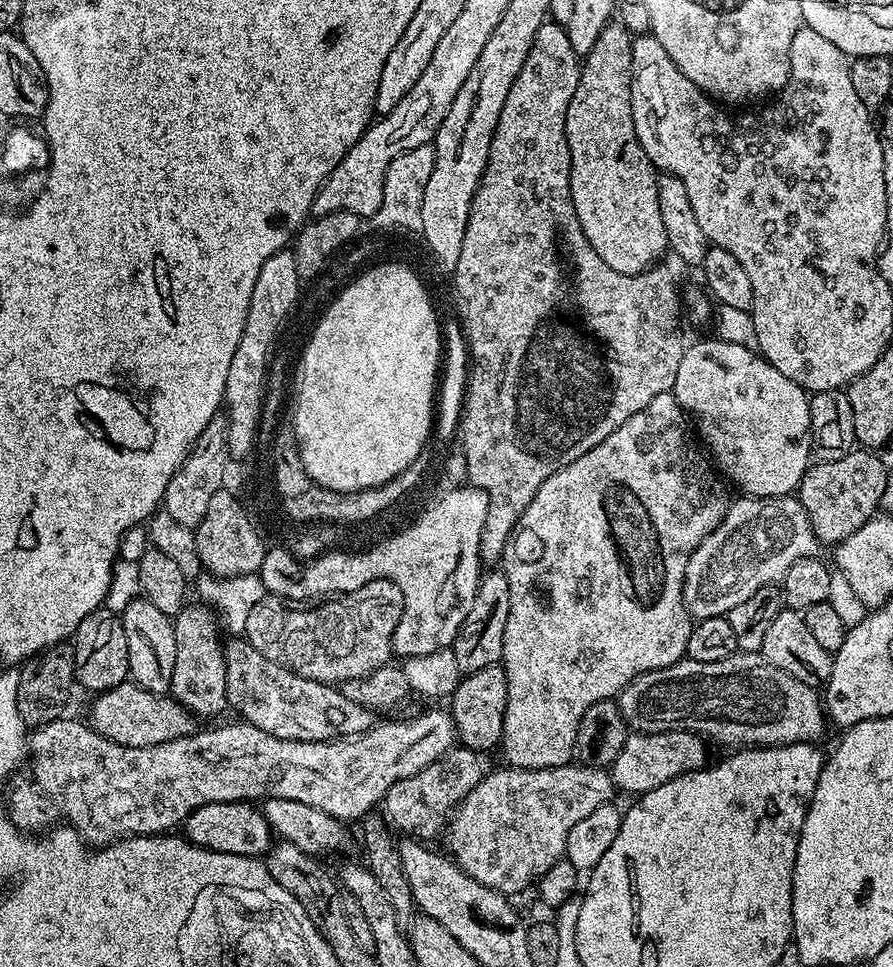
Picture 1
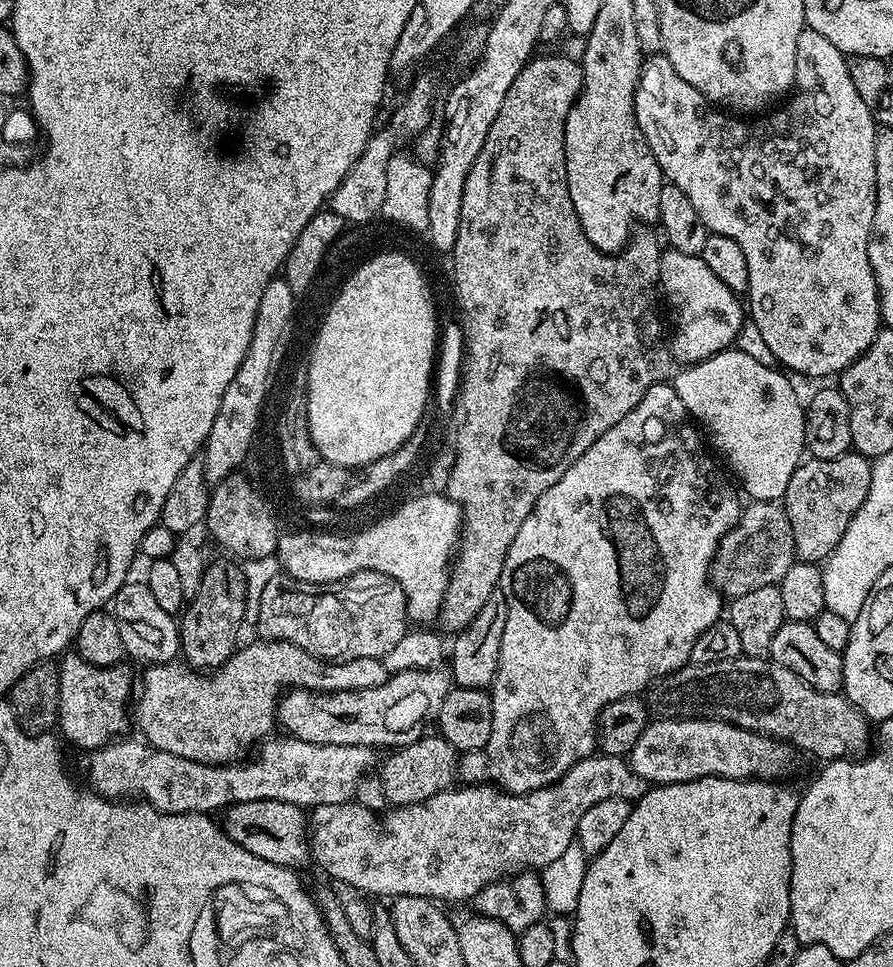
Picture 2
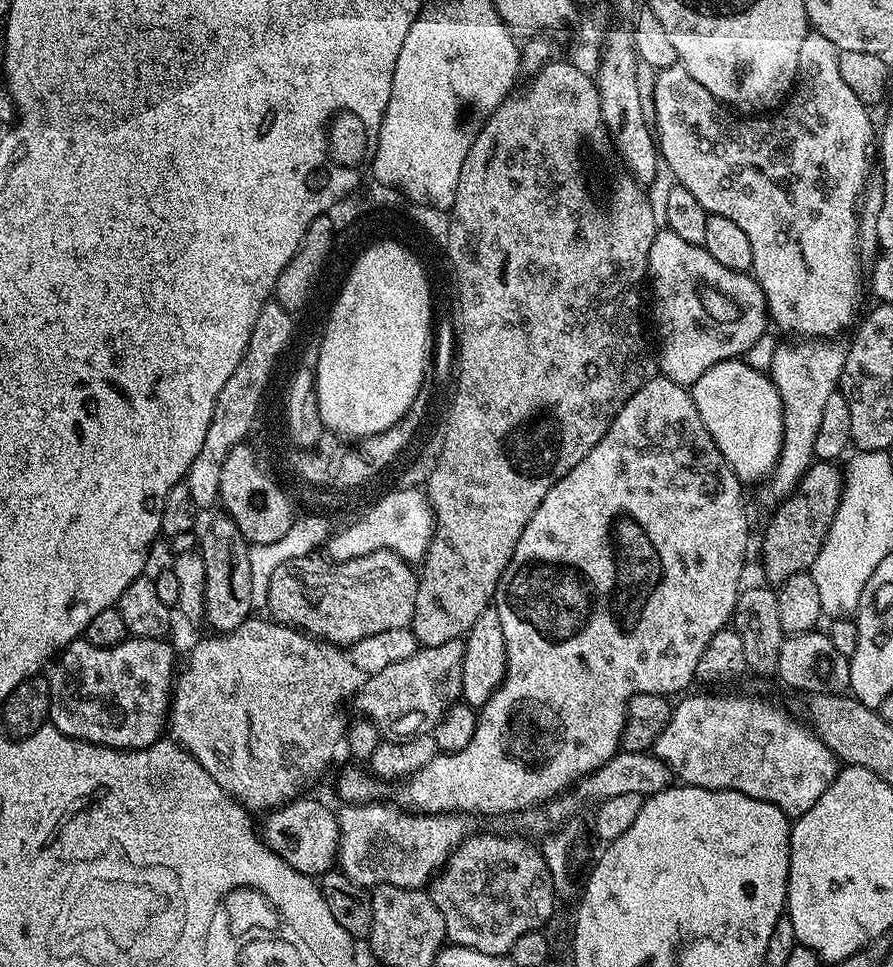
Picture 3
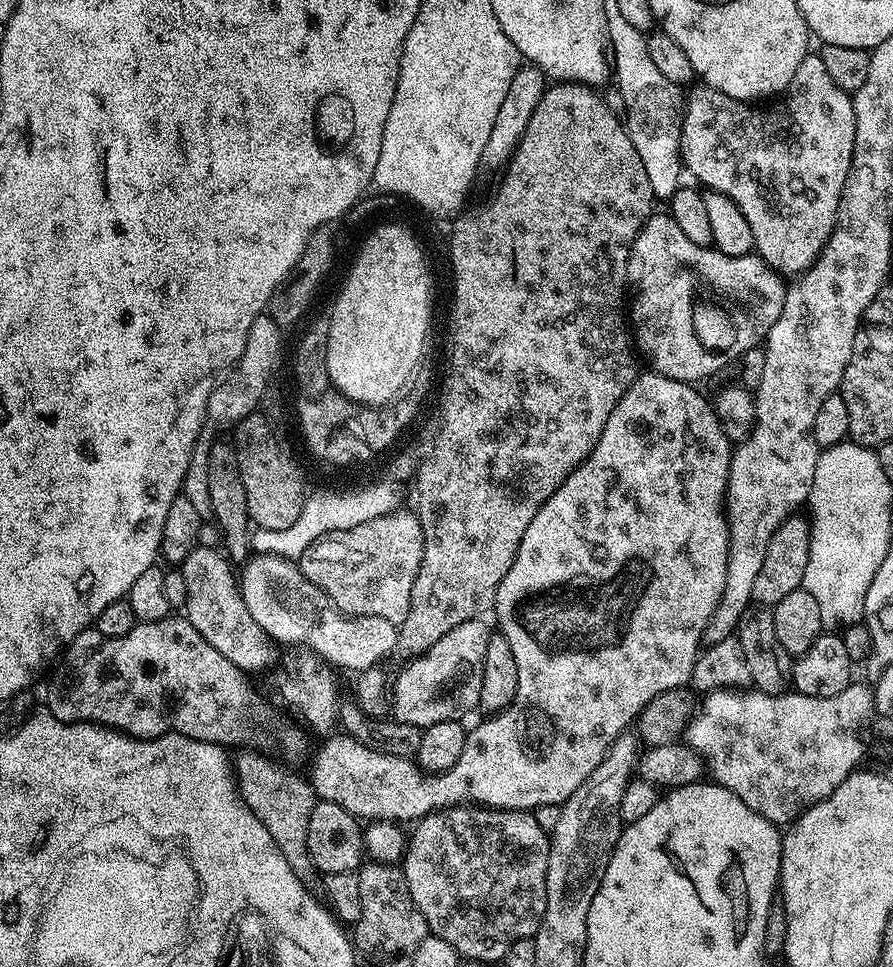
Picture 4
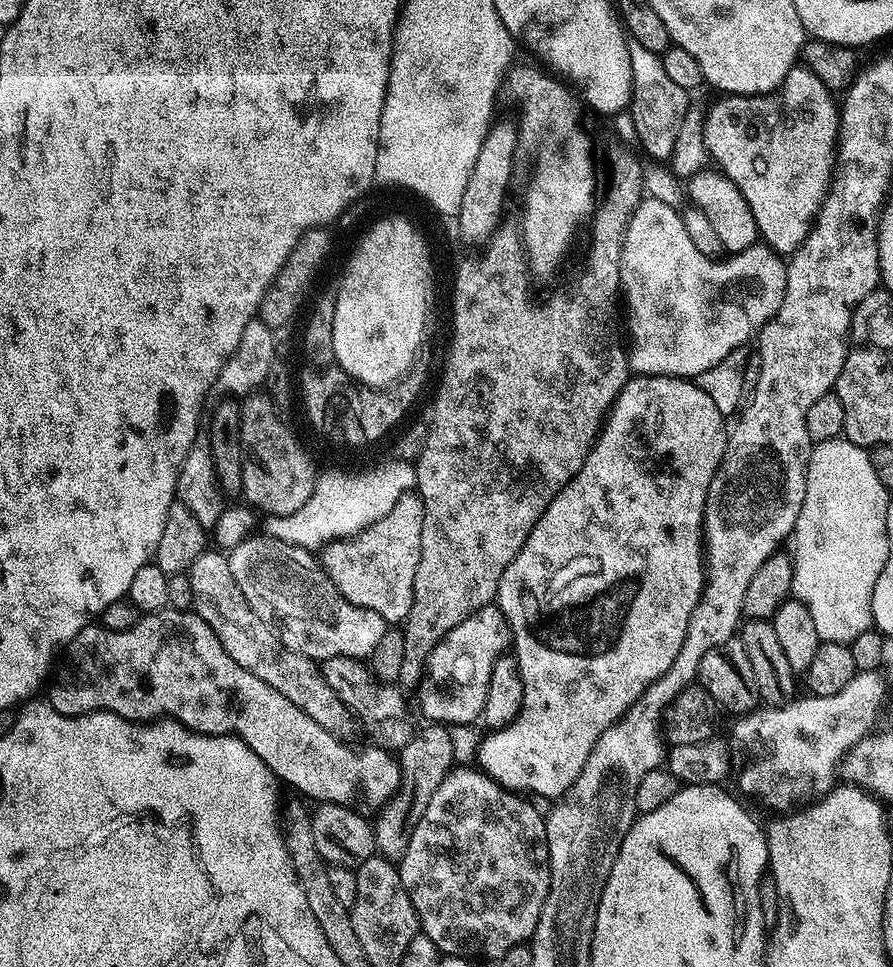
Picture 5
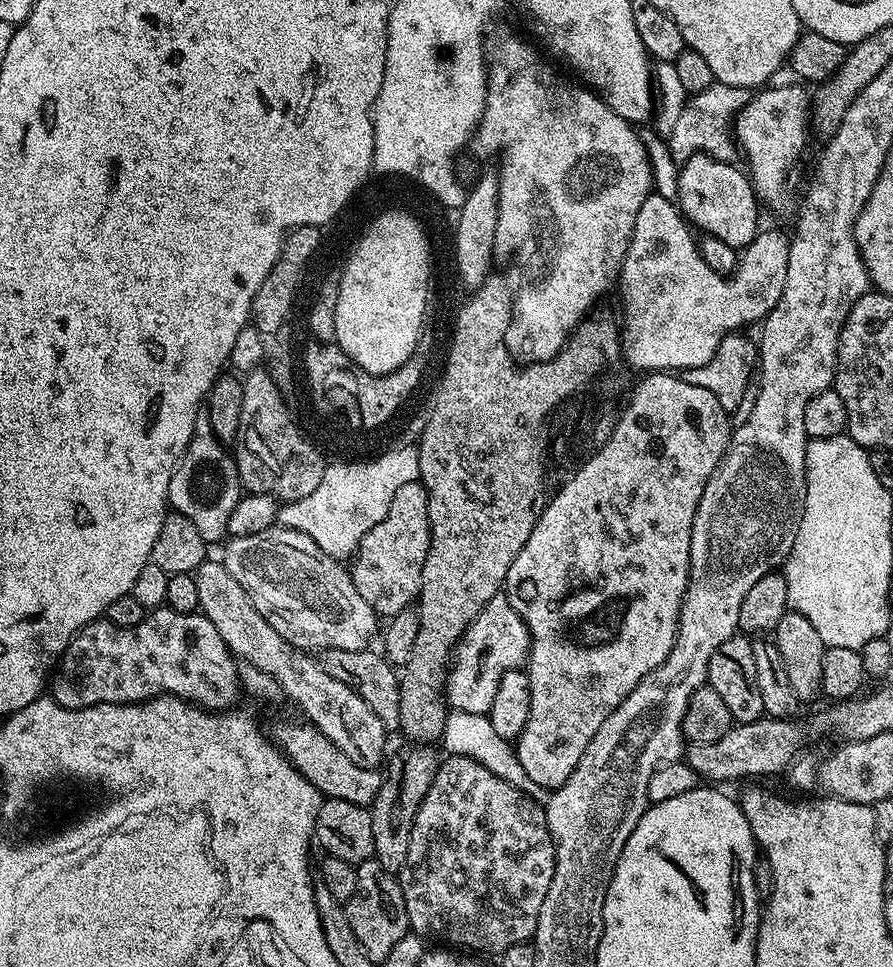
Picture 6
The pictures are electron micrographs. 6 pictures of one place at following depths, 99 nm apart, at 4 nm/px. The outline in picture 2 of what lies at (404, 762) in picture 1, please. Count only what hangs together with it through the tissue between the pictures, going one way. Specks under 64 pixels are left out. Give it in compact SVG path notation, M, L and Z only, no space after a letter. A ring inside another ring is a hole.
M269 738L259 745L255 755L243 762L203 764L166 754L139 739L128 739L117 739L89 755L92 756L88 760L91 791L117 802L139 798L160 812L212 814L215 808L223 810L233 804L255 800L290 802L305 810L323 804L347 804L355 797L360 781L373 771L372 763L377 756L366 746L334 746L311 744L295 738Z

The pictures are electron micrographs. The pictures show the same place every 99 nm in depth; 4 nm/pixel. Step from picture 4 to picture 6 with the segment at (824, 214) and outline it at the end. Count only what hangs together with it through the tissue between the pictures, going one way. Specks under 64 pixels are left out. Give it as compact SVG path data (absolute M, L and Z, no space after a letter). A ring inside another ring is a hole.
M792 83L796 84L784 84L781 86L781 88L772 88L773 86L770 86L765 90L759 91L756 94L758 96L753 95L751 99L749 99L748 105L743 108L742 111L736 113L734 117L734 140L735 143L742 149L742 156L744 152L745 158L748 159L748 168L746 167L746 175L752 182L752 188L754 191L756 191L757 201L759 201L759 203L764 206L767 206L767 204L769 204L769 206L772 207L776 212L782 211L783 208L786 207L787 204L792 200L792 191L794 191L796 188L796 171L799 170L800 159L803 158L804 151L806 151L808 148L808 128L810 132L810 125L812 124L812 101L810 99L810 92L807 92L809 89L805 87L803 83Z

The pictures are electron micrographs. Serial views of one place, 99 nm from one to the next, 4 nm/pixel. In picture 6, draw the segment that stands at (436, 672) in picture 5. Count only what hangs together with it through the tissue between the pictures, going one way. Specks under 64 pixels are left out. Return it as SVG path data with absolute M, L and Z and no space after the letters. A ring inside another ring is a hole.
M498 594L486 602L484 609L474 618L472 625L456 645L454 659L448 669L446 703L449 709L466 714L487 714L494 706L494 694L498 694L498 682L511 668L523 669L528 662L532 639L526 622L510 606L507 595Z

